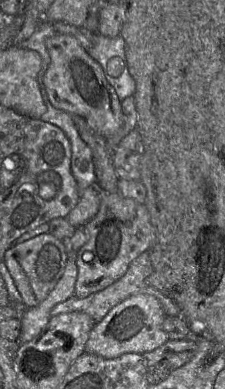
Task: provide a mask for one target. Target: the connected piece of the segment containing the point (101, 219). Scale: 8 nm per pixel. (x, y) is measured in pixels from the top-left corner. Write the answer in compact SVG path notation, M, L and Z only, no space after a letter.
M118 191L102 193L98 213L85 225L86 243L76 257L78 276L74 296L88 297L112 285L128 270L131 262L149 251L155 242L155 229L145 203L123 197Z

